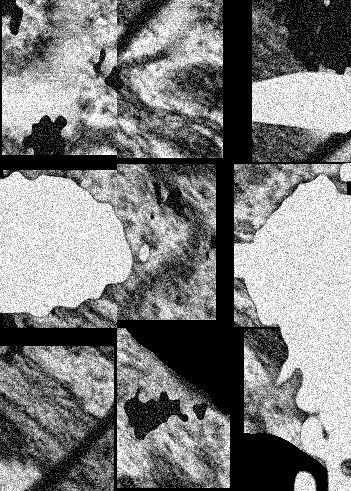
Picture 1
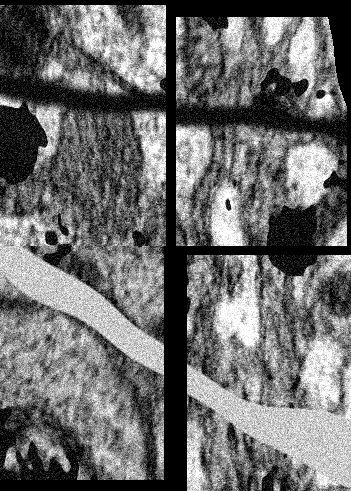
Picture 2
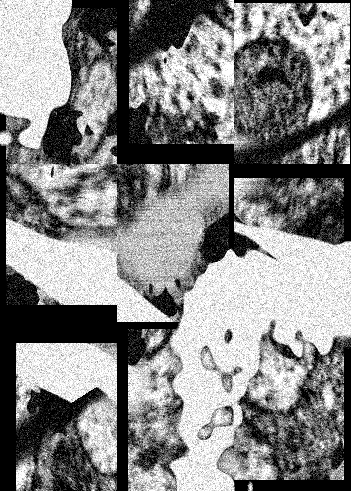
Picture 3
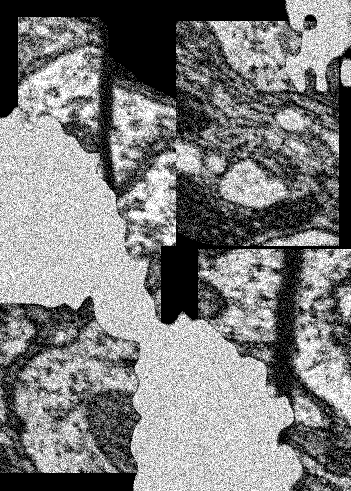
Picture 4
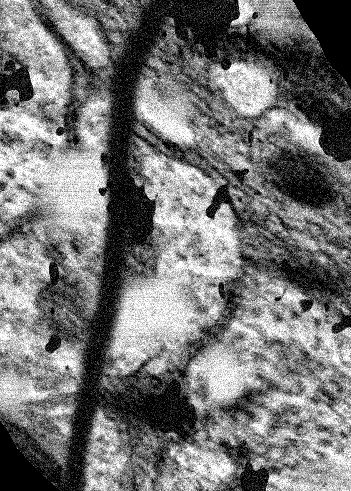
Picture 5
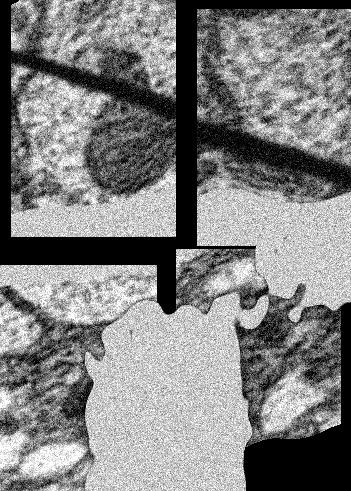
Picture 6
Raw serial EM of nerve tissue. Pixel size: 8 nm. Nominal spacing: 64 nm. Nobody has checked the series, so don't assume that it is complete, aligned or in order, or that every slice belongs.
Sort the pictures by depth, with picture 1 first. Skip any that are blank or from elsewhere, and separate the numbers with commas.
1, 3, 6, 2, 5, 4

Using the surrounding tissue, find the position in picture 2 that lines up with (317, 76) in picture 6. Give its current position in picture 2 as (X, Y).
(14, 387)

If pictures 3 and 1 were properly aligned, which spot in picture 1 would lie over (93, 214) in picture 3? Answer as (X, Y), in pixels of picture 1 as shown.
(199, 38)

